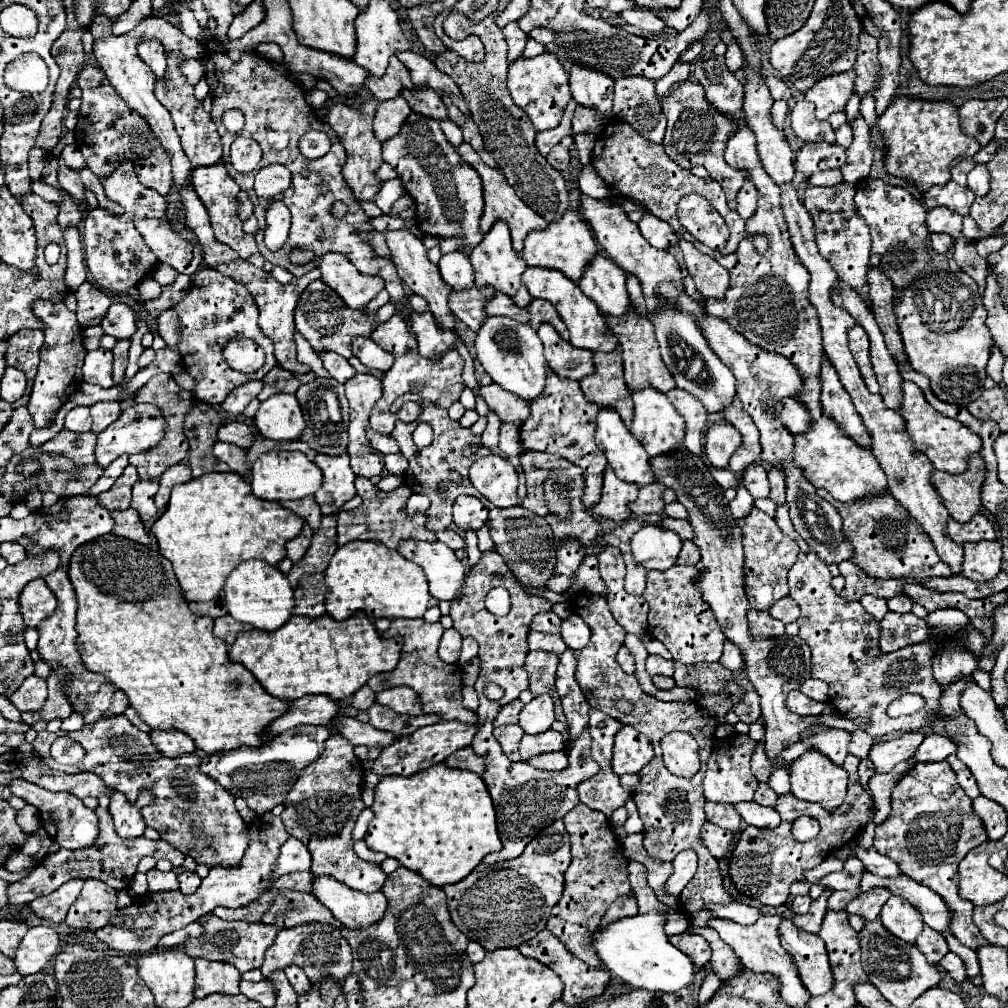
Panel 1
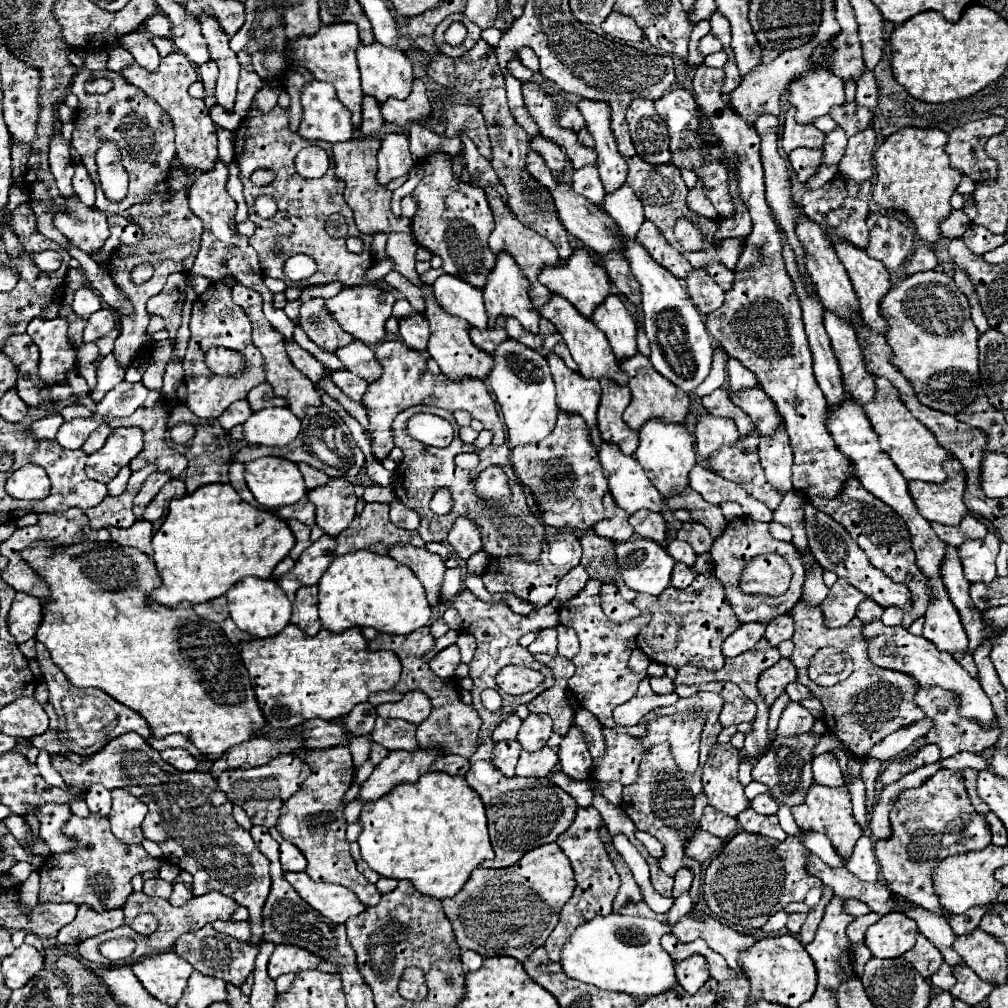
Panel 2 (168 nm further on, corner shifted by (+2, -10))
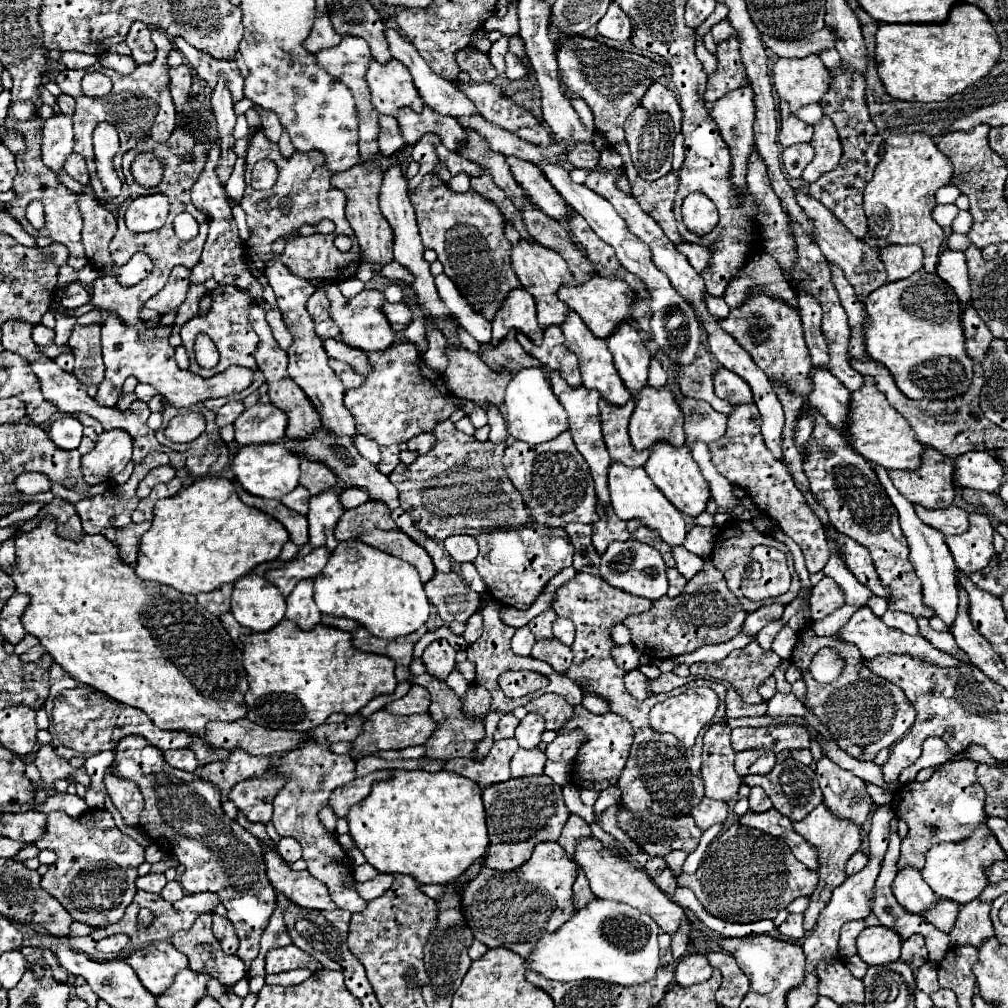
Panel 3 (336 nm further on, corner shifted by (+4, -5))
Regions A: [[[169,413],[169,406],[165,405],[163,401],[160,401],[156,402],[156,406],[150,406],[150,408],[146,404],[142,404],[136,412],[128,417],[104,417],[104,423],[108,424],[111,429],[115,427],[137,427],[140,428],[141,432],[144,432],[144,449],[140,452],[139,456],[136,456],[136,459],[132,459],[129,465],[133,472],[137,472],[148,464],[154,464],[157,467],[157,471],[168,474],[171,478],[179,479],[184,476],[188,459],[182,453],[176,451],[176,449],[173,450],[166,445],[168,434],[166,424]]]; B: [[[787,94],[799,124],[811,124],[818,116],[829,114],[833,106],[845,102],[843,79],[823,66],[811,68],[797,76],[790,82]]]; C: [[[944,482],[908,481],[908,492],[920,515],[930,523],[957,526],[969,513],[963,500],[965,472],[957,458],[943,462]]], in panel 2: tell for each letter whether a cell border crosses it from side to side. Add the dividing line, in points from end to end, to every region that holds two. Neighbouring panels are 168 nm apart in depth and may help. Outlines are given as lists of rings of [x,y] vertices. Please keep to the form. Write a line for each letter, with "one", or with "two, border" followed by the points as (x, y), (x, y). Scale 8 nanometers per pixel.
A: one
B: one
C: one

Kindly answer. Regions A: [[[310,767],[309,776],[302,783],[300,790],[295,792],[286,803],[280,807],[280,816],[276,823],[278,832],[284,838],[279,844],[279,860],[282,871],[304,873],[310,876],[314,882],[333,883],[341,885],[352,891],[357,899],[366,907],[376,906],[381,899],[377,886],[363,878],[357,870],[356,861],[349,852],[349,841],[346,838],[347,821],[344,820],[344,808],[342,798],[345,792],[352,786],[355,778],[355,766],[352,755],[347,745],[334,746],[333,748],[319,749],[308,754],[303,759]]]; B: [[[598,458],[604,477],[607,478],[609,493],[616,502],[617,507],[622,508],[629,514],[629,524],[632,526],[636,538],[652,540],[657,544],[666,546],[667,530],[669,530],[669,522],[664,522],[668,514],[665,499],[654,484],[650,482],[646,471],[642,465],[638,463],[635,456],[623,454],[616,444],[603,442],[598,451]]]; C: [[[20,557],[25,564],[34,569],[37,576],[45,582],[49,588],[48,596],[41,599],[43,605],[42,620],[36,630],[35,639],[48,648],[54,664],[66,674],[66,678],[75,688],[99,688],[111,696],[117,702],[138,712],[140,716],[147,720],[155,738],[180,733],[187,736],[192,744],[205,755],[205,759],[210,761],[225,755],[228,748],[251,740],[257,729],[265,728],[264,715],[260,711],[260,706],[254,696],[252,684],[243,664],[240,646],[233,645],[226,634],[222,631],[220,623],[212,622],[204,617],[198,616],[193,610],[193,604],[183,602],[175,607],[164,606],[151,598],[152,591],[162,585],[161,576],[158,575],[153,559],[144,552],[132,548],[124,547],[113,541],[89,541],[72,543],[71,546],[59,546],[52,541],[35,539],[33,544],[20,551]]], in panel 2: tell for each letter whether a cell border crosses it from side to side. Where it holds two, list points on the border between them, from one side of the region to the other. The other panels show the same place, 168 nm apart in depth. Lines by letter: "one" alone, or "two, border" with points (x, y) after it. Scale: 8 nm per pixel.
A: two, border (284, 841), (291, 841), (299, 849), (306, 861), (306, 870)
B: two, border (629, 515), (643, 508), (650, 511), (658, 511), (665, 515)
C: one

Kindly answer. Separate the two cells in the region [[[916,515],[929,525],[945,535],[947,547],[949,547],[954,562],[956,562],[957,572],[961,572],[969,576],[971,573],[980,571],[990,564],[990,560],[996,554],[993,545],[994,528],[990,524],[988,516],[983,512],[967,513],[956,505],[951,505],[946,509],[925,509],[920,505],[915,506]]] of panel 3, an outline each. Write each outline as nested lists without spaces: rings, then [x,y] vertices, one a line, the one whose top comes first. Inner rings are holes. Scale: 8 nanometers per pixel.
[[[916,505],[915,511],[923,523],[937,529],[945,536],[964,533],[970,527],[969,514],[965,509],[956,505],[951,505],[946,509],[933,510]]]
[[[983,512],[969,513],[970,527],[966,532],[945,536],[957,572],[969,576],[980,571],[990,564],[990,560],[996,554],[993,545],[994,528],[990,524],[988,516]]]

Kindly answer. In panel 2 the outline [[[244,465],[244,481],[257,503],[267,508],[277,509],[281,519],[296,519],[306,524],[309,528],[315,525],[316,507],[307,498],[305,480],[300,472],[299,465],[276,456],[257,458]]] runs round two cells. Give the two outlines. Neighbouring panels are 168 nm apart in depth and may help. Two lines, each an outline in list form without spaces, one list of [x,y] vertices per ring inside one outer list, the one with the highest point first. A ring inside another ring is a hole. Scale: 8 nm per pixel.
[[[276,456],[257,458],[244,465],[244,481],[261,506],[273,509],[307,496],[299,465]]]
[[[307,496],[300,498],[298,502],[289,504],[277,509],[277,515],[281,519],[287,521],[288,519],[296,519],[306,524],[309,528],[315,525],[315,511],[316,507]]]

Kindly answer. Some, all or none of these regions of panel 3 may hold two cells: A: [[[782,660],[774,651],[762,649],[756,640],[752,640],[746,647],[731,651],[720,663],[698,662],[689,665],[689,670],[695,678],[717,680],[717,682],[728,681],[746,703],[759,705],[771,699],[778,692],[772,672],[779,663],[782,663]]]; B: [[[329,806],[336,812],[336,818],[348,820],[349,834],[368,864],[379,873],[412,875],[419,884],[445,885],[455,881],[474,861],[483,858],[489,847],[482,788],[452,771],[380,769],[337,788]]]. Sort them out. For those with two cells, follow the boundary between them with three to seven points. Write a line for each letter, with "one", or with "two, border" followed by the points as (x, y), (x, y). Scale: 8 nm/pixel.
A: two, border (771, 676), (757, 689), (766, 700)
B: two, border (393, 770), (389, 778), (378, 780), (369, 793), (344, 817)

